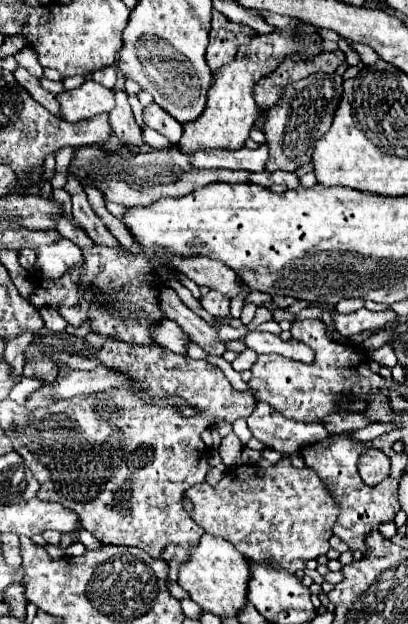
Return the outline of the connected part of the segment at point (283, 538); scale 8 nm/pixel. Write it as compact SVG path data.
M287 458L271 468L249 464L231 468L215 486L209 486L207 482L191 486L185 490L185 498L189 498L193 504L189 516L203 530L207 530L207 534L225 538L235 546L235 550L255 562L275 562L291 572L305 570L307 560L315 560L317 556L329 552L329 538L333 536L331 528L335 514L339 514L339 510L335 510L335 502L331 502L331 494L327 494L327 488L323 482L319 482L319 476L309 468L293 468Z

